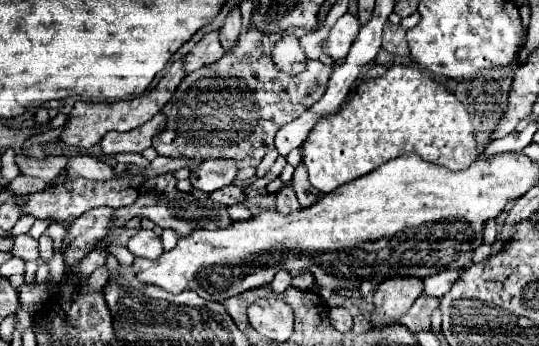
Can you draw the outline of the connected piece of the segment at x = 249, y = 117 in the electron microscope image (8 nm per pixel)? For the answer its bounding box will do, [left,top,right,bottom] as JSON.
[153,29,333,167]

